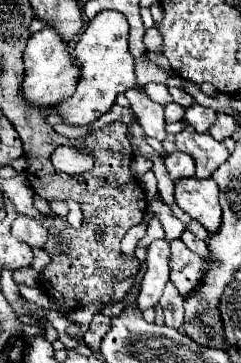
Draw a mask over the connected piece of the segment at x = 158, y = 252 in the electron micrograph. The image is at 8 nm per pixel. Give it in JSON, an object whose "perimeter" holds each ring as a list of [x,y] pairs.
{"perimeter":[[[165,238],[149,244],[149,248],[147,248],[147,270],[143,274],[141,294],[137,296],[139,310],[153,308],[159,302],[163,288],[169,280],[167,256],[169,256],[169,242]]]}

